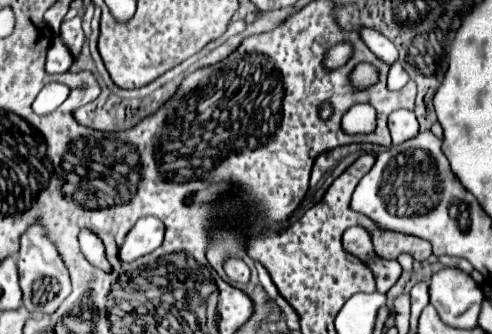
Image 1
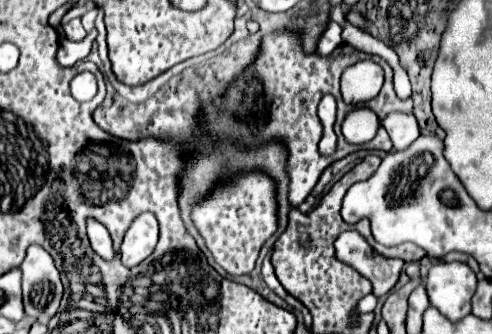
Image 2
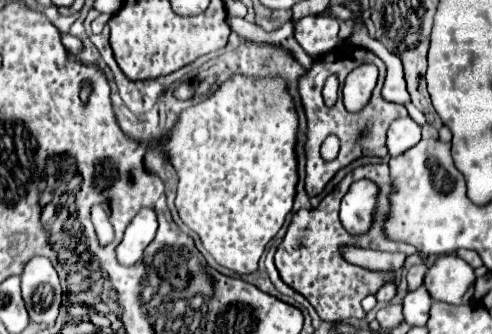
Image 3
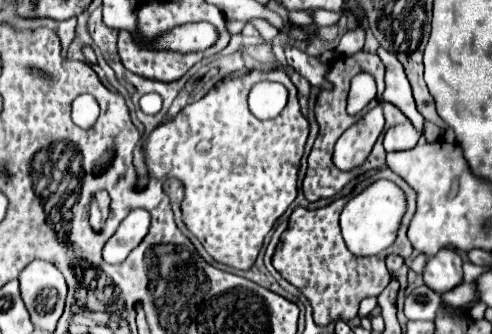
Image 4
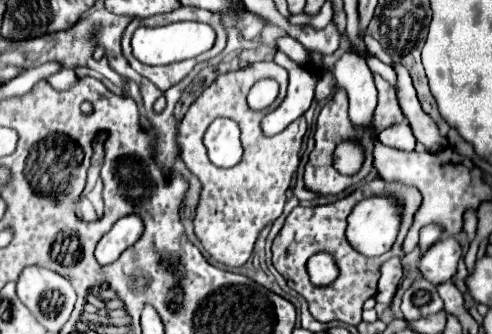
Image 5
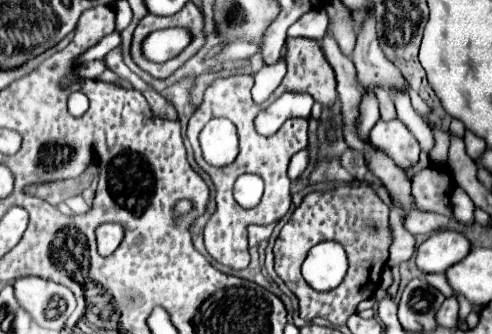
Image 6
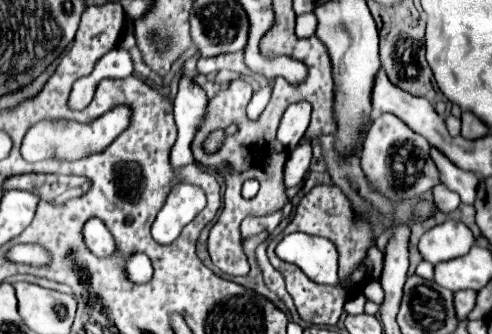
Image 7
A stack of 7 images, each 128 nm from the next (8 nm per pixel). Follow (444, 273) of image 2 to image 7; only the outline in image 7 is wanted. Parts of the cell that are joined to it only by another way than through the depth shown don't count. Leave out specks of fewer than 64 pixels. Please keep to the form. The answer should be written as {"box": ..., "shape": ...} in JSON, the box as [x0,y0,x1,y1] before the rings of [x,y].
{"box":[418,220,474,264],"shape":[[[448,220],[444,224],[438,224],[430,228],[418,244],[418,250],[422,258],[430,264],[454,260],[458,256],[468,254],[468,250],[474,246],[474,236],[470,228],[462,222]]]}

